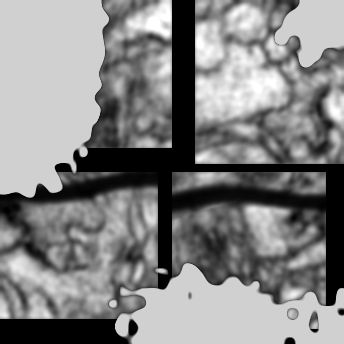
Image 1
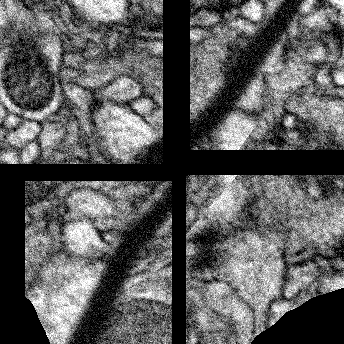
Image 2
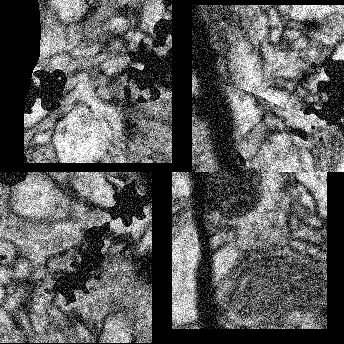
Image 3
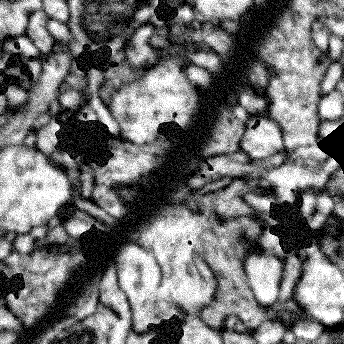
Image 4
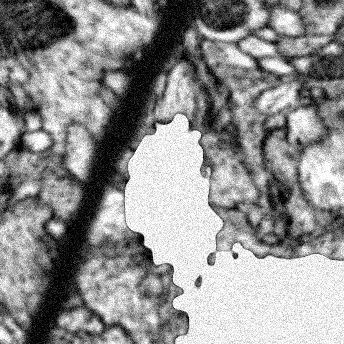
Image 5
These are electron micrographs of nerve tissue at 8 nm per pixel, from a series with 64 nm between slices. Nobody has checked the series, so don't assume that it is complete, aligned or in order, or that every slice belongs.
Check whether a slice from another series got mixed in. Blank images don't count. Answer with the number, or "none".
none

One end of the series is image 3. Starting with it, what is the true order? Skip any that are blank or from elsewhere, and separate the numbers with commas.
3, 1, 4, 2, 5

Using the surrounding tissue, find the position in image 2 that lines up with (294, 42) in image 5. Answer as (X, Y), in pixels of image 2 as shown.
(2, 131)

